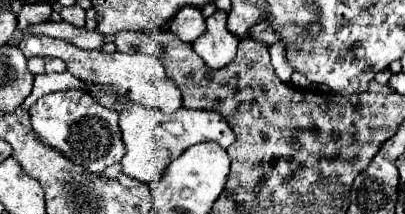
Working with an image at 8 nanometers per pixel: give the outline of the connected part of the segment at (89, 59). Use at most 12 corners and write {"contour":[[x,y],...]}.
{"contour":[[22,36],[26,58],[56,56],[84,82],[164,114],[182,94],[160,58]]}

